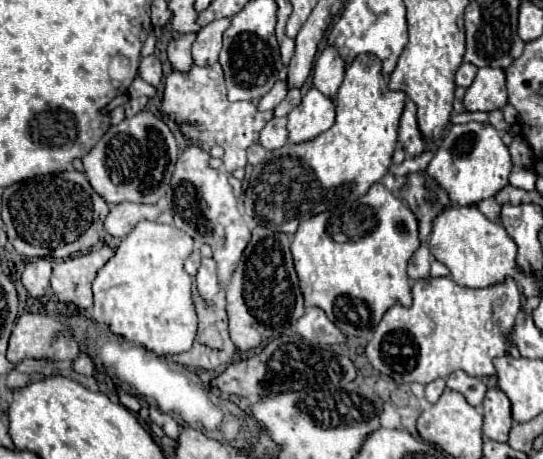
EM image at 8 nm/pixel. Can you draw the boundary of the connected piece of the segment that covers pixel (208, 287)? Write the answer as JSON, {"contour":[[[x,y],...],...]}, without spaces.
{"contour":[[[202,258],[202,266],[196,274],[196,284],[200,296],[206,300],[212,300],[214,294],[220,292],[220,284],[216,280],[216,262],[212,258]]]}

